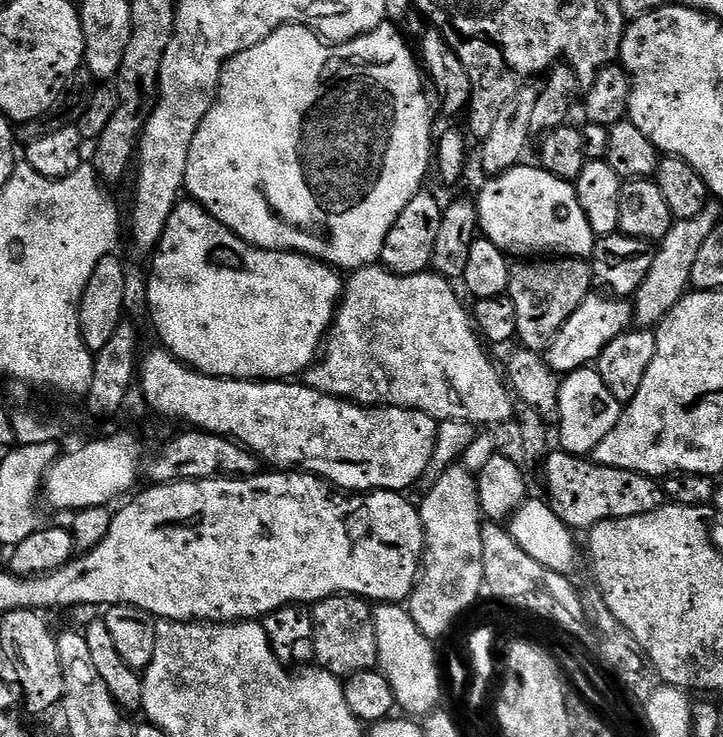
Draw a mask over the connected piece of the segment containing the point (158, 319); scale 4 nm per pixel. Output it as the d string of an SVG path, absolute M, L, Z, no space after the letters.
M191 198L181 199L176 209L166 222L166 230L162 234L160 244L151 257L152 272L147 273L148 310L150 324L156 327L165 349L171 352L181 364L203 372L205 376L222 376L233 380L254 380L257 382L284 382L289 378L299 377L308 371L318 359L328 327L332 325L332 317L336 315L337 307L344 290L344 280L341 273L315 256L302 256L298 252L272 252L268 248L255 248L246 243L242 237L236 236L222 222L218 222L200 204Z

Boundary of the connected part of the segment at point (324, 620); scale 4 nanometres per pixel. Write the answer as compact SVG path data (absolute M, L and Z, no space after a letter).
M328 596L311 609L314 622L314 660L332 676L347 678L377 667L380 655L374 630L373 605L358 596Z

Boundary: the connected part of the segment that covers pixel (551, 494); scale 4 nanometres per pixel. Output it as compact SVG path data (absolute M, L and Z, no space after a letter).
M563 450L549 451L542 465L544 484L548 487L547 503L552 505L556 517L573 530L590 530L607 520L634 518L650 514L665 503L664 489L659 479L644 476L634 470L611 468L583 456L572 456Z

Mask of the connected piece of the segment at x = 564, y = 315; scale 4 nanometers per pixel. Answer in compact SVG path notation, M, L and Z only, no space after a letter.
M540 258L535 262L520 262L513 267L506 295L514 302L514 314L518 314L519 343L531 352L543 353L552 339L562 330L562 326L578 310L578 306L590 295L594 288L592 266L584 258Z

